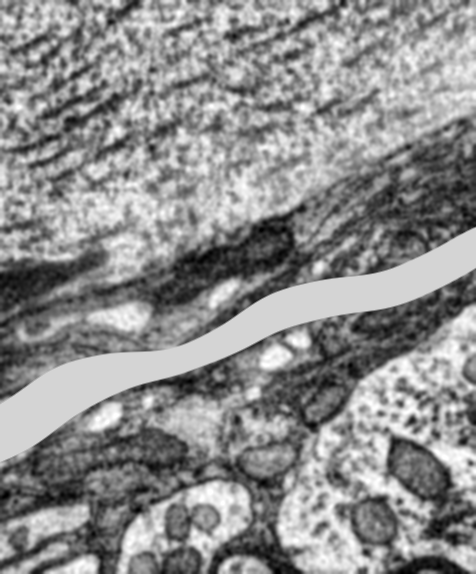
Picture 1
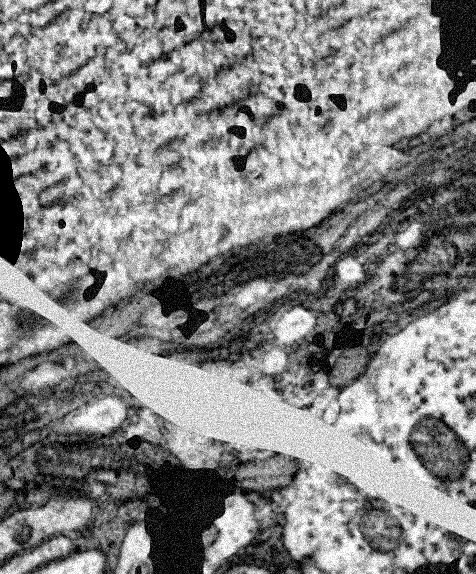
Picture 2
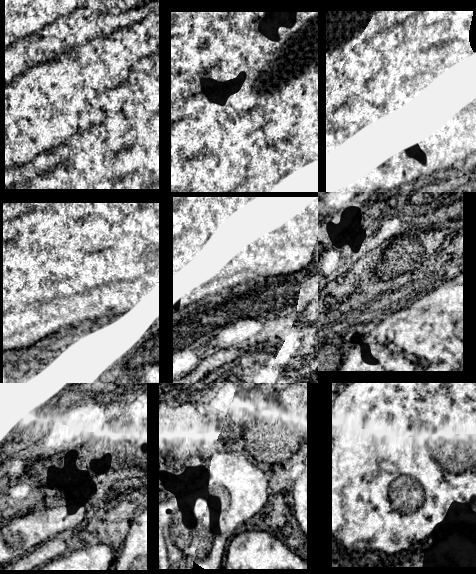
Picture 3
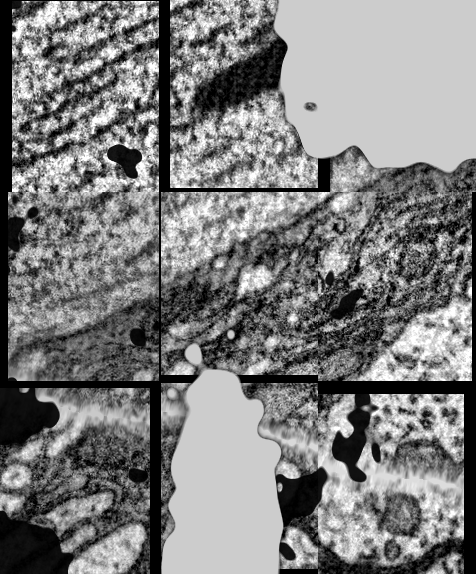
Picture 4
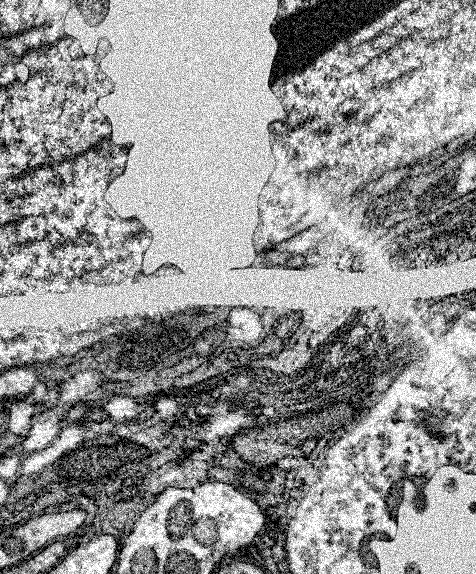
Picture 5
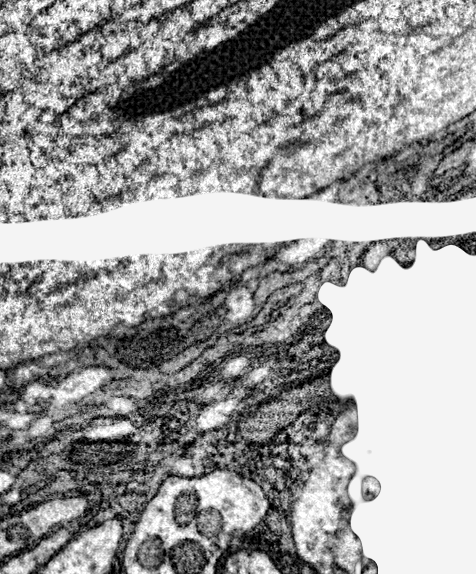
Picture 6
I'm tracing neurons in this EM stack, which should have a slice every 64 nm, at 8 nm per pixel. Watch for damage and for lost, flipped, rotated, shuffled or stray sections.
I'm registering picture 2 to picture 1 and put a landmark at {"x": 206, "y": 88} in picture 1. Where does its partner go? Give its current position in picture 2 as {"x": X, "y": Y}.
{"x": 240, "y": 91}

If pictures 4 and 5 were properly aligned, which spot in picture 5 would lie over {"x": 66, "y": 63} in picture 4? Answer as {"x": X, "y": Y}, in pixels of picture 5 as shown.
{"x": 54, "y": 62}

